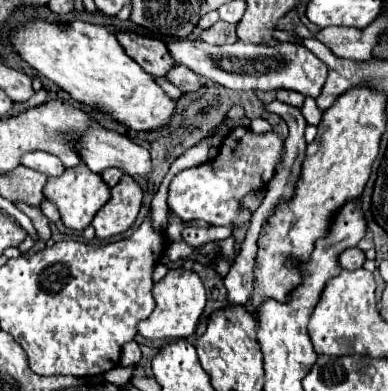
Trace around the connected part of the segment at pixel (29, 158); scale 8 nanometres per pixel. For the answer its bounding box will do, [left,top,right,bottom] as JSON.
[20,152,64,176]

